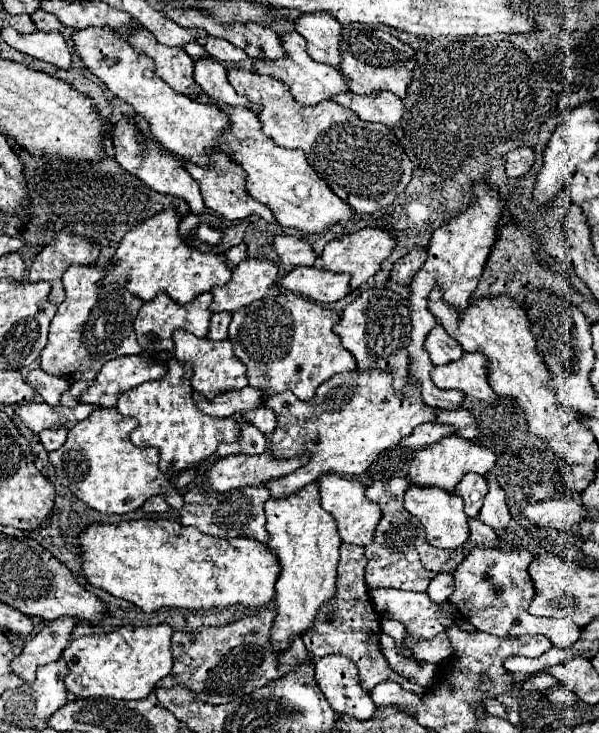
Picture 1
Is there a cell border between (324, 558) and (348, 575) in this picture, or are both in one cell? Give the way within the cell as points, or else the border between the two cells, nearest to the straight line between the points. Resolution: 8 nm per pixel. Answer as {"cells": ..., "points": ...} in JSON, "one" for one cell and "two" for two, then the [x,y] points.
{"cells":"two","points":[[302,637],[313,628],[320,609],[337,595],[337,568],[342,543]]}

